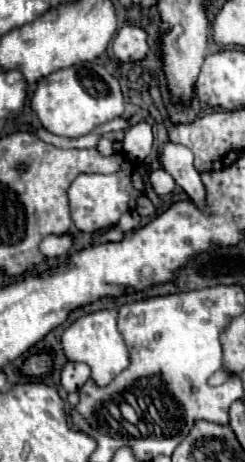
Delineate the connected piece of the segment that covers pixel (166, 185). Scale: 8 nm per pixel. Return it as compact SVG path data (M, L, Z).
M156 169L156 171L150 173L150 185L152 185L152 189L154 189L158 195L168 195L168 193L172 193L174 187L176 187L172 175L166 173L164 169Z

